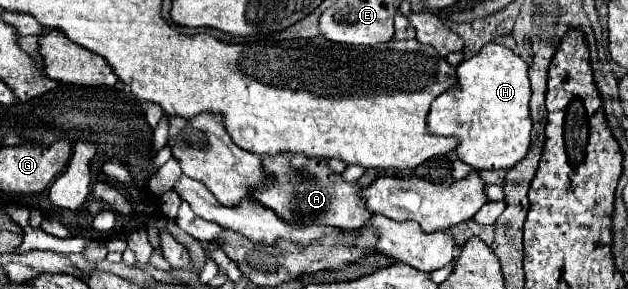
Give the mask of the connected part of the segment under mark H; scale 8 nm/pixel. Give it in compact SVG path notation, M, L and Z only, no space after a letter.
M489 43L471 59L457 67L459 89L441 93L429 111L429 131L433 135L459 137L457 155L473 169L511 169L529 151L531 143L531 87L527 77L529 65L511 49Z

